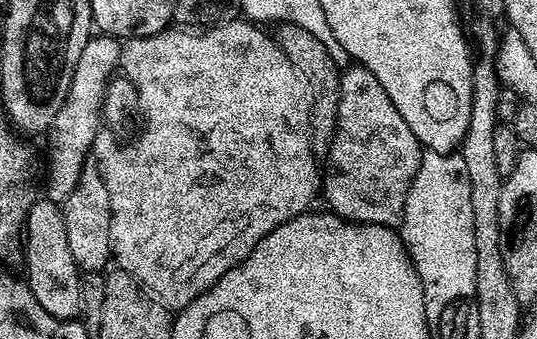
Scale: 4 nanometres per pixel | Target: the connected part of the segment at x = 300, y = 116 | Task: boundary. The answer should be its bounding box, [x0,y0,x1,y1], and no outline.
[91,20,319,312]

